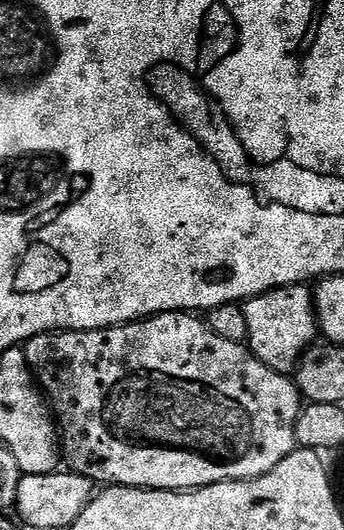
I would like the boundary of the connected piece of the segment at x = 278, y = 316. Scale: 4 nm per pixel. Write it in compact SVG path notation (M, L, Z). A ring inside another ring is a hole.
M307 285L279 286L249 298L243 303L246 316L246 343L252 355L266 368L279 374L291 375L300 365L300 358L317 341L316 305L312 299L312 290Z

